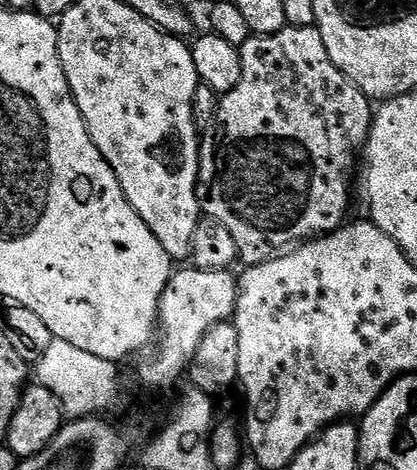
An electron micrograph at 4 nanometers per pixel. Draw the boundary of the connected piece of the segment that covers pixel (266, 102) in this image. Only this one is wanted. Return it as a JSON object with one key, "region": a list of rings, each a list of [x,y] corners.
{"region":[[[287,25],[282,32],[257,34],[248,38],[246,44],[240,47],[240,59],[242,60],[242,80],[238,80],[235,88],[220,98],[220,107],[216,110],[212,126],[202,134],[196,191],[201,211],[207,217],[218,220],[218,224],[230,228],[230,236],[234,236],[239,261],[244,262],[245,267],[249,267],[262,264],[269,258],[275,258],[278,252],[287,251],[305,240],[331,234],[333,230],[338,230],[345,225],[349,217],[347,216],[348,177],[356,166],[356,157],[359,154],[361,157],[365,149],[368,133],[372,131],[374,106],[369,98],[336,67],[334,60],[330,60],[330,52],[326,52],[326,44],[322,44],[322,36],[316,31],[315,26],[298,28]]]}

